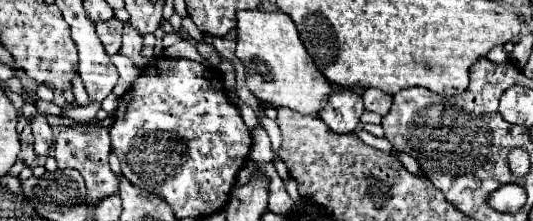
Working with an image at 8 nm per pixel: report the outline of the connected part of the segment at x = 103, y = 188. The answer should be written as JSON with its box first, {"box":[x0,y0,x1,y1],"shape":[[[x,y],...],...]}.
{"box":[54,119,118,205],"shape":[[[92,119],[92,121],[82,121],[80,127],[84,129],[76,129],[76,127],[64,127],[56,137],[54,137],[54,159],[58,163],[60,169],[66,169],[66,167],[72,167],[72,169],[78,169],[86,181],[86,191],[88,191],[88,197],[86,197],[86,203],[90,205],[96,205],[98,201],[110,197],[110,195],[116,195],[118,193],[118,179],[116,175],[112,173],[110,165],[108,165],[108,155],[110,155],[110,135],[108,135],[108,129],[100,125],[98,119]]]}

